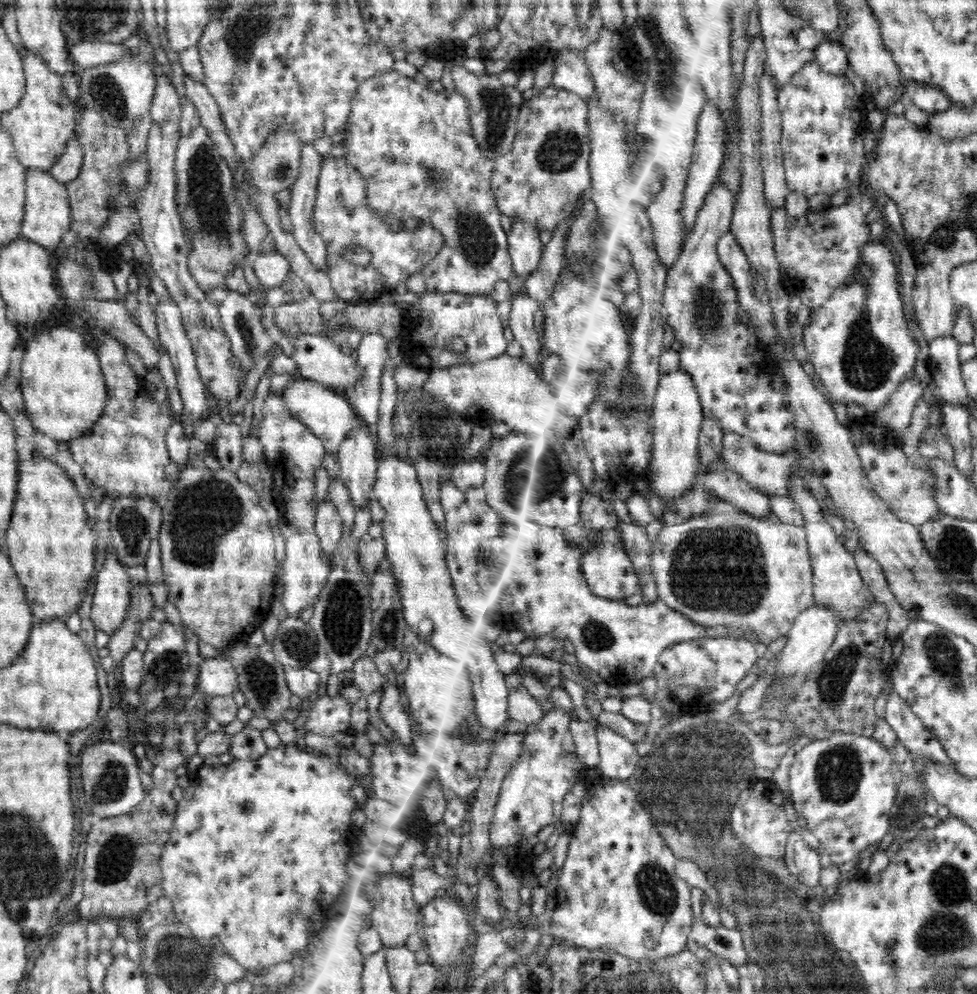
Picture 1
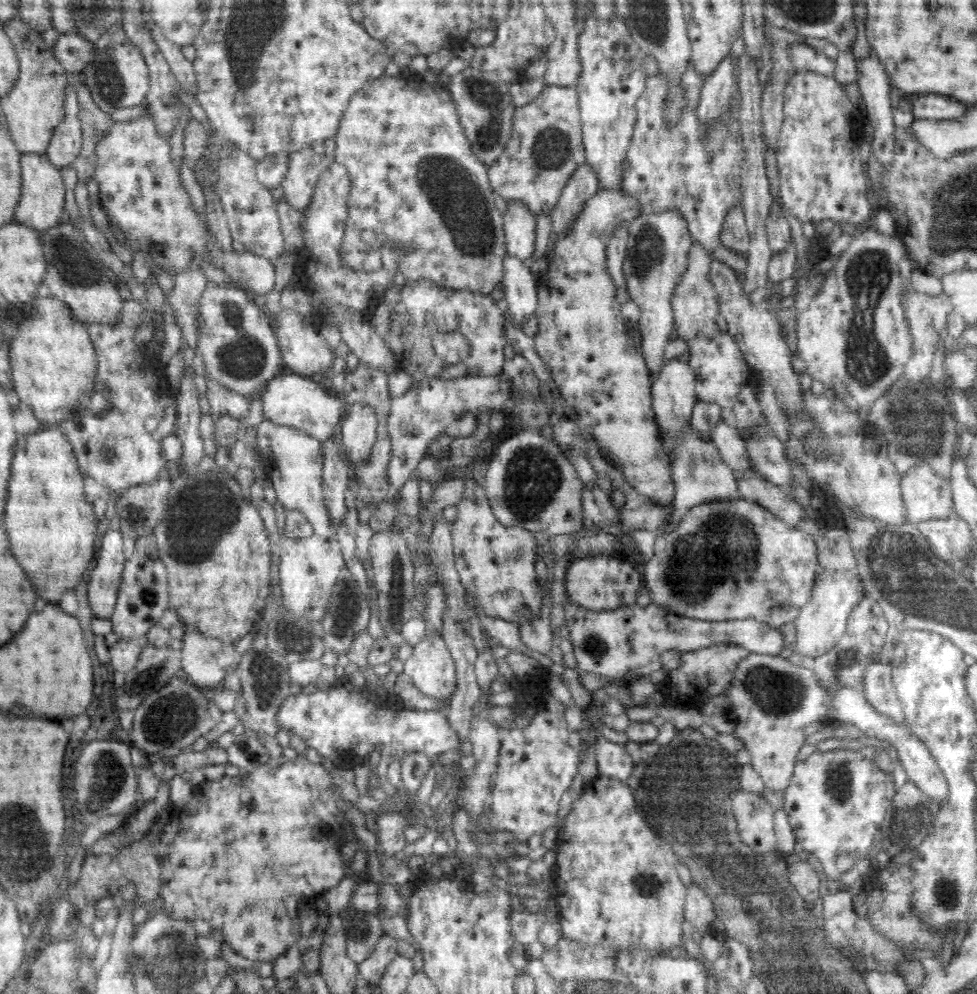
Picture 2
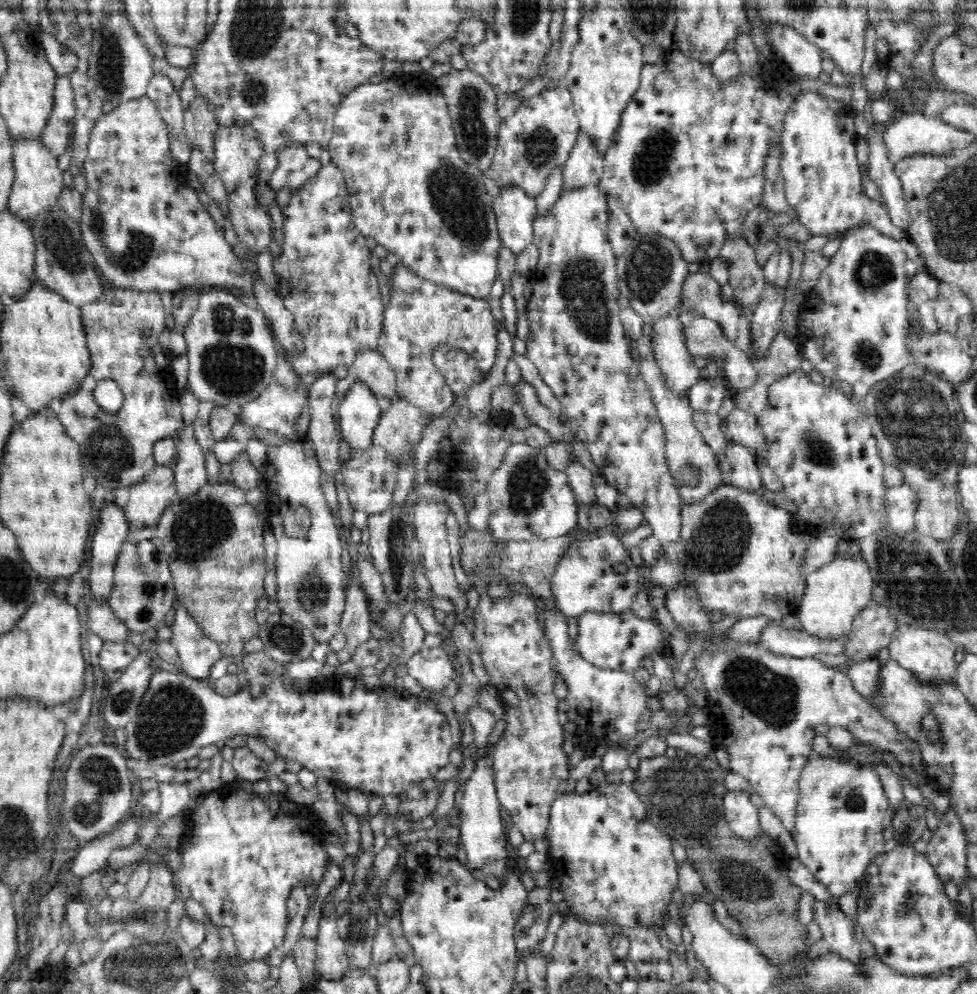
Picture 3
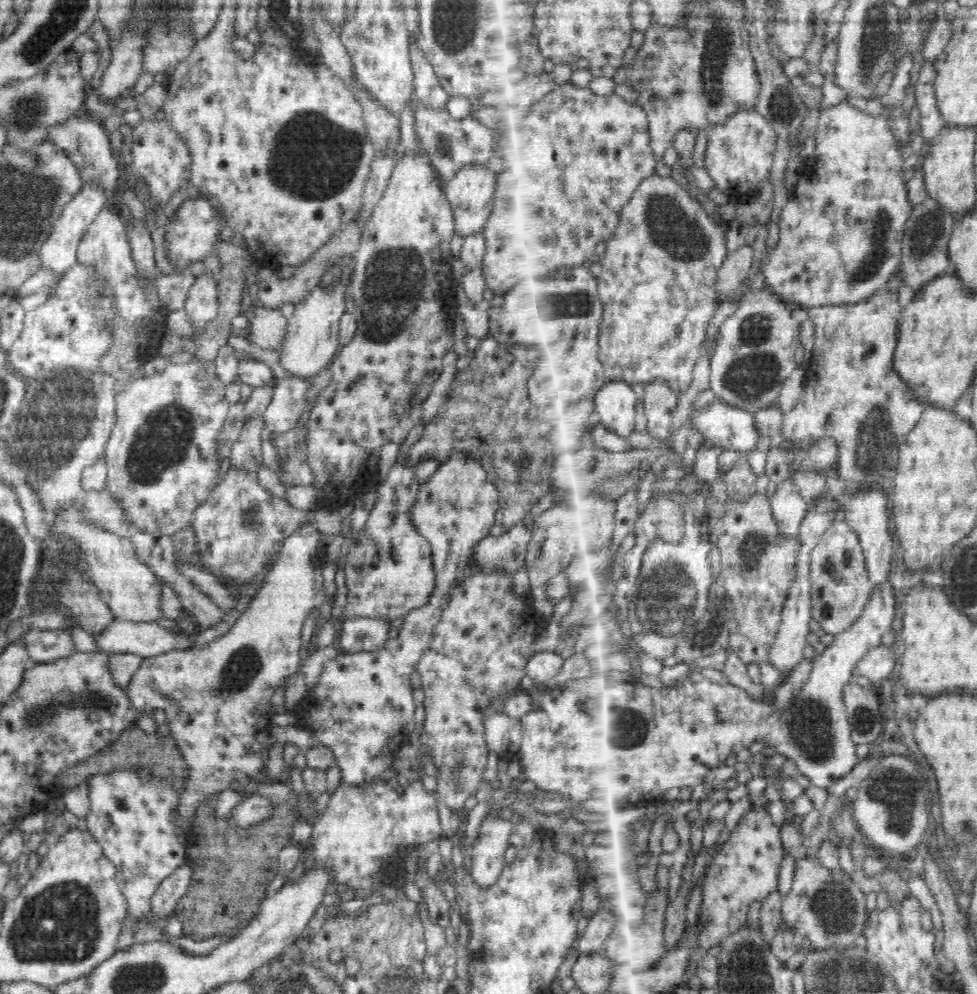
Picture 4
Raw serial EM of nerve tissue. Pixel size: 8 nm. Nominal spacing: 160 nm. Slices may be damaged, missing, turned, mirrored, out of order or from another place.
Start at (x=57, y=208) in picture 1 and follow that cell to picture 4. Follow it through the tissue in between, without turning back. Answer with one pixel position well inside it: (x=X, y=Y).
(x=948, y=170)

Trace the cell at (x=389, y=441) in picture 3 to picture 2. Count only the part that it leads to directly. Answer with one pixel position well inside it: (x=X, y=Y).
(x=418, y=416)

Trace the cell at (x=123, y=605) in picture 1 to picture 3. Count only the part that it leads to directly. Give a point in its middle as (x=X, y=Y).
(x=113, y=526)

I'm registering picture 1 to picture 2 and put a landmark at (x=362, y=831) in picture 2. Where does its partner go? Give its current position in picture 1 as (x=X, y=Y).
(x=361, y=836)

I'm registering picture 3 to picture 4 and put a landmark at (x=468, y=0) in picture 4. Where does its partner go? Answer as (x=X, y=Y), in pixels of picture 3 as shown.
(x=508, y=5)

